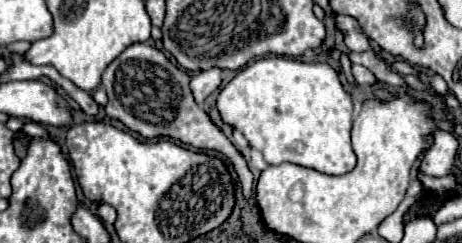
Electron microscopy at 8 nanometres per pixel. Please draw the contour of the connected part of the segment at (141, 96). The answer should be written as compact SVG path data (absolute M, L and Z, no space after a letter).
M131 44L105 68L101 84L109 96L109 102L105 106L109 118L123 122L131 132L143 138L165 136L193 146L197 150L213 150L227 156L241 182L243 194L247 198L255 194L253 174L247 168L245 158L235 150L227 136L209 120L203 108L195 104L193 94L189 90L189 74L177 68L173 62L169 62L169 58L161 50L157 50L151 44Z

